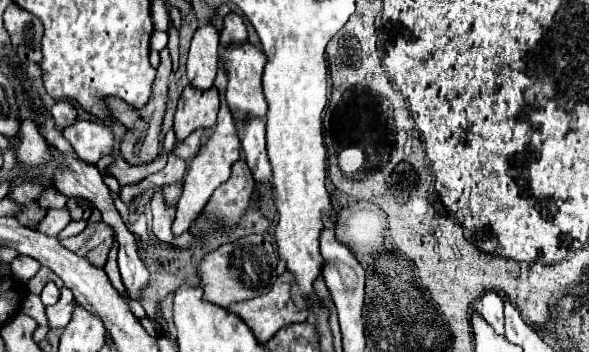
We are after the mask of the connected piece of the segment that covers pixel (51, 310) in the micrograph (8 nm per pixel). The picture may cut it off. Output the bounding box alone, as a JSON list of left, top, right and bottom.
[46,288,74,328]

